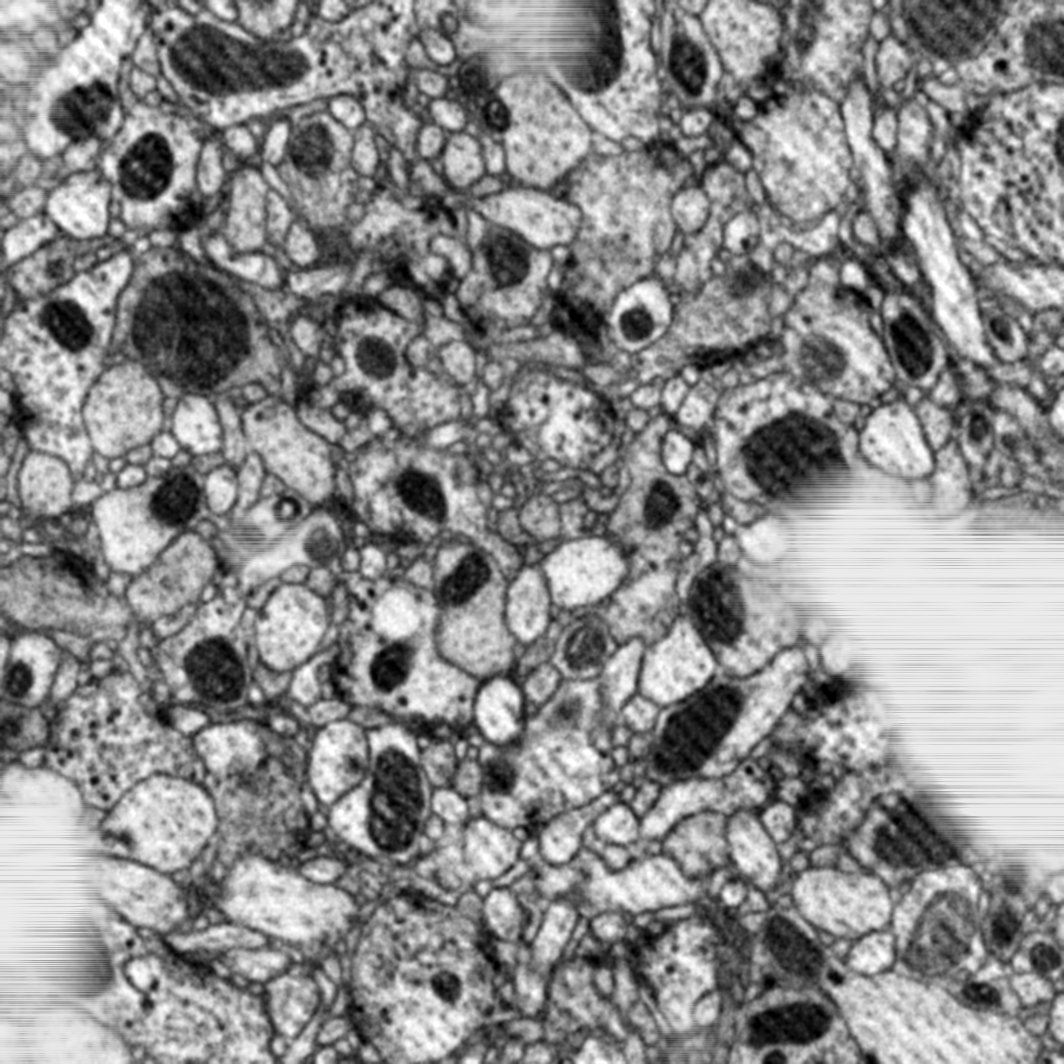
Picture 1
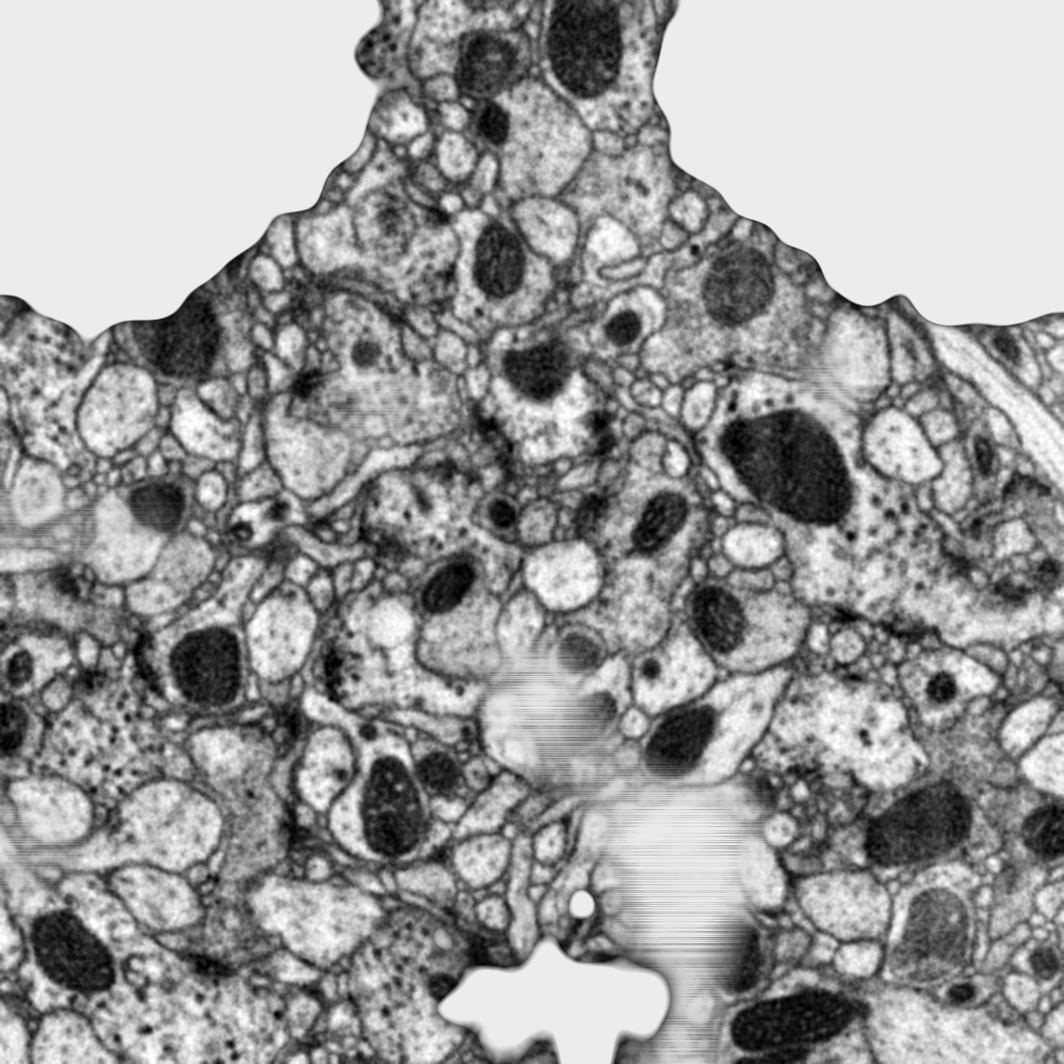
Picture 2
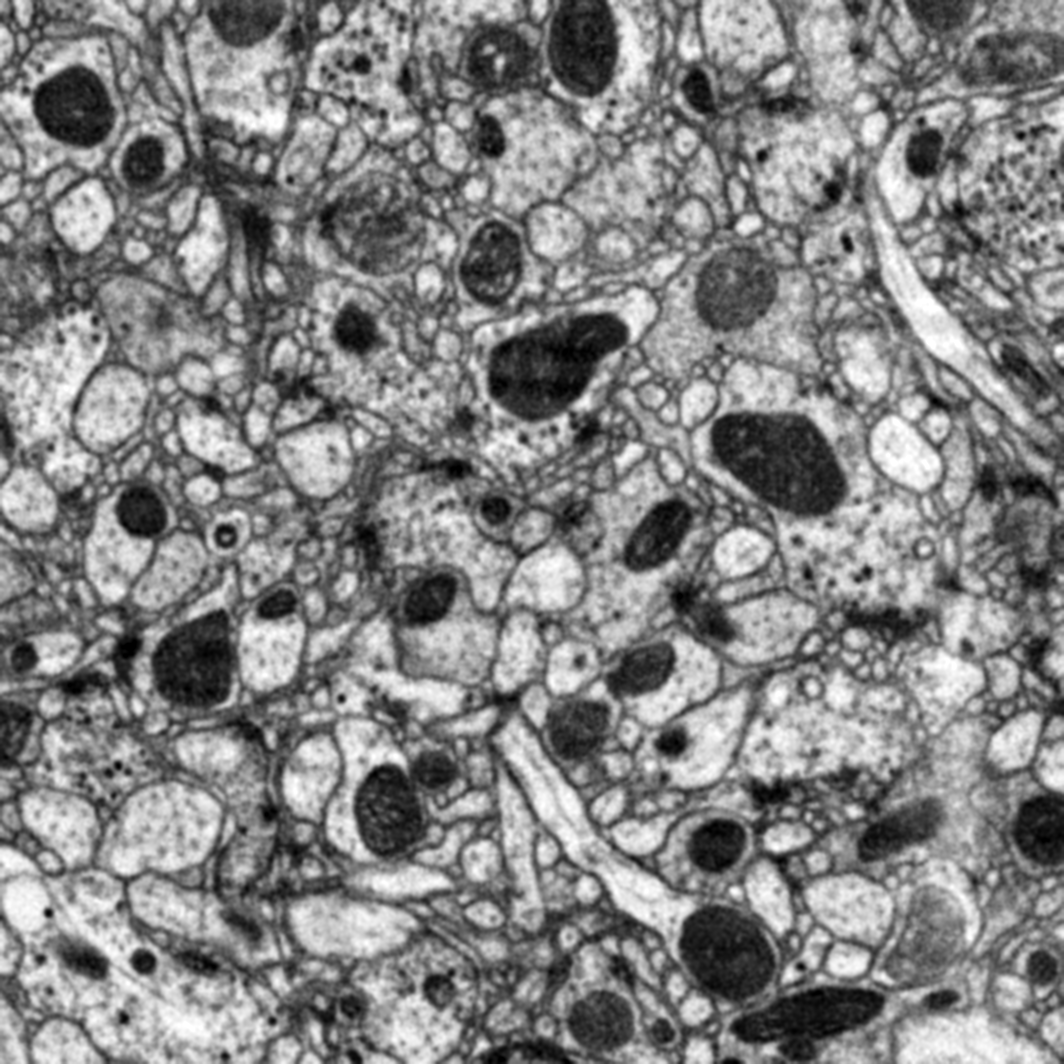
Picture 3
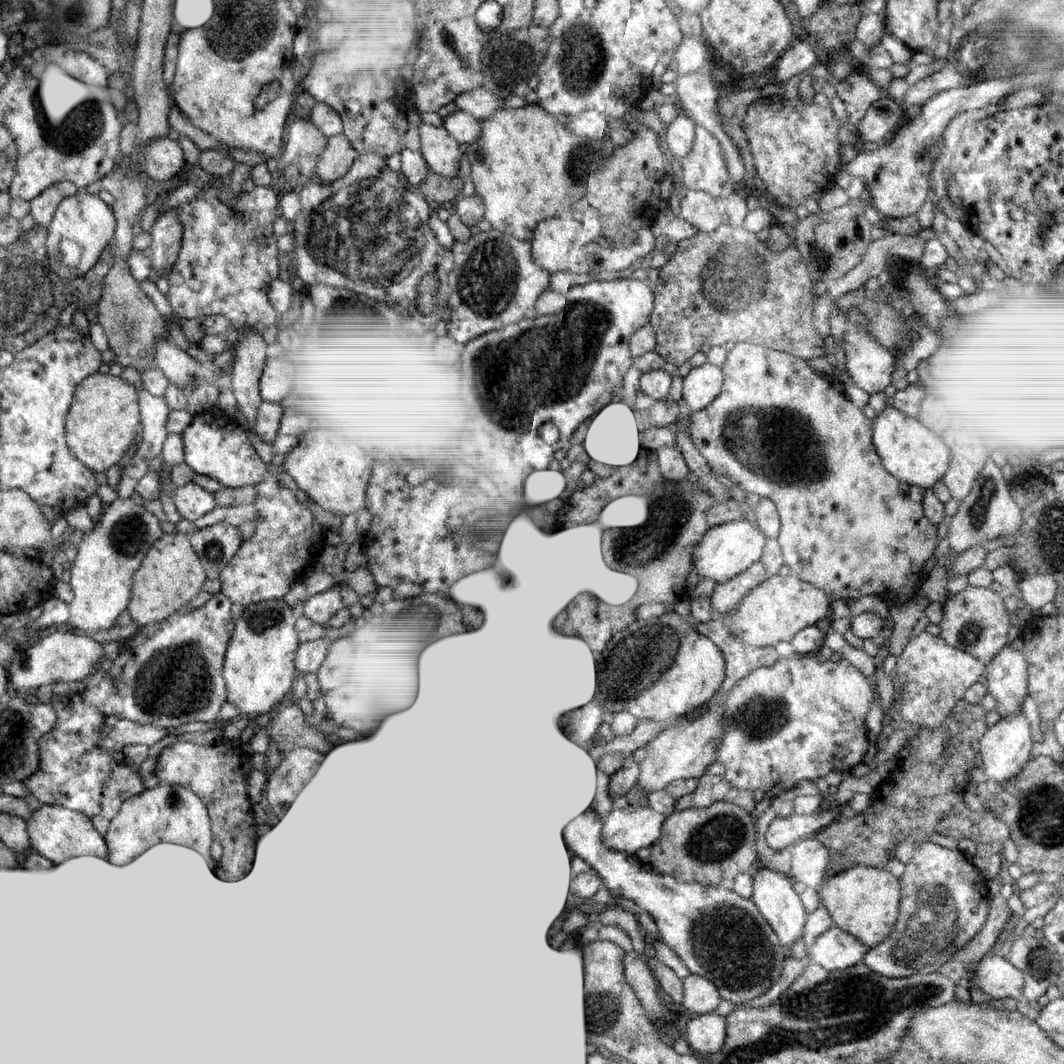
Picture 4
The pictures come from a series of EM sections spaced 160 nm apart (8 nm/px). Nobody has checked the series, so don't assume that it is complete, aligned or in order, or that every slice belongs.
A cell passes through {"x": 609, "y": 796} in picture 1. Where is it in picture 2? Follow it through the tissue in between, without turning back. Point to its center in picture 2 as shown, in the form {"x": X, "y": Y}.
{"x": 549, "y": 842}

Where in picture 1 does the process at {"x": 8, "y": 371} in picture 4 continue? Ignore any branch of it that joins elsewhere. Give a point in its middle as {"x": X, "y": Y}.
{"x": 55, "y": 345}

